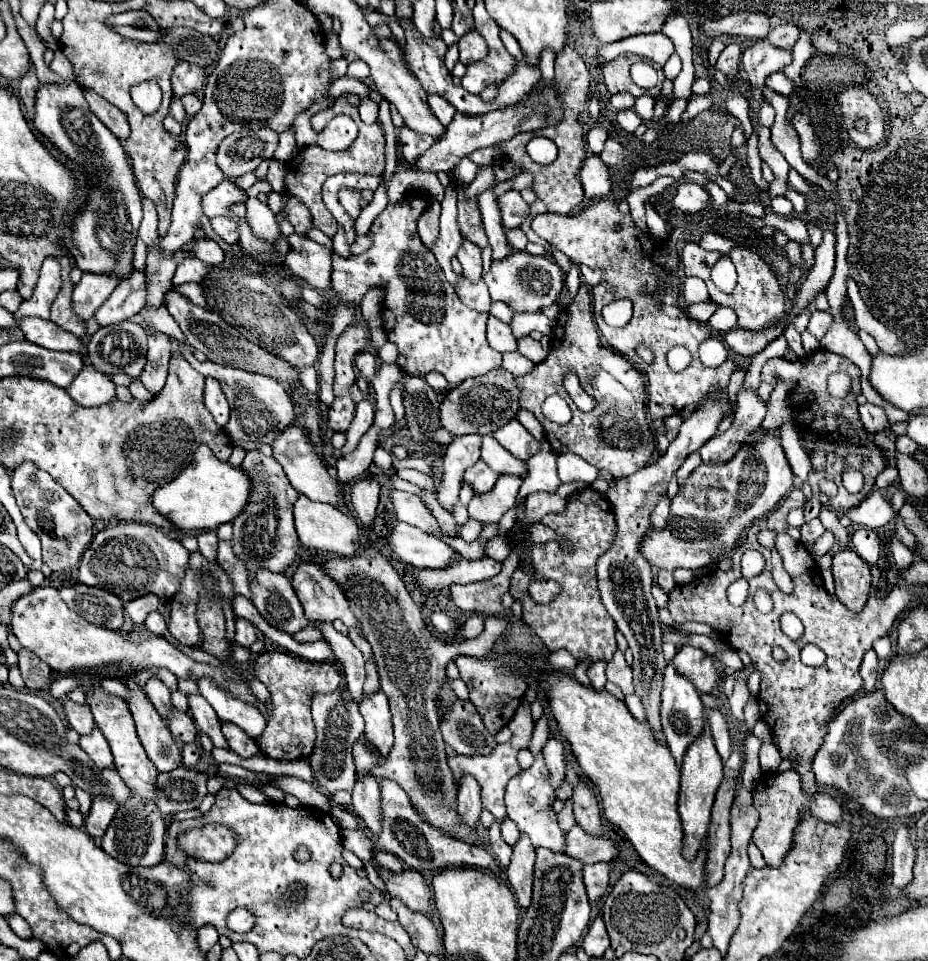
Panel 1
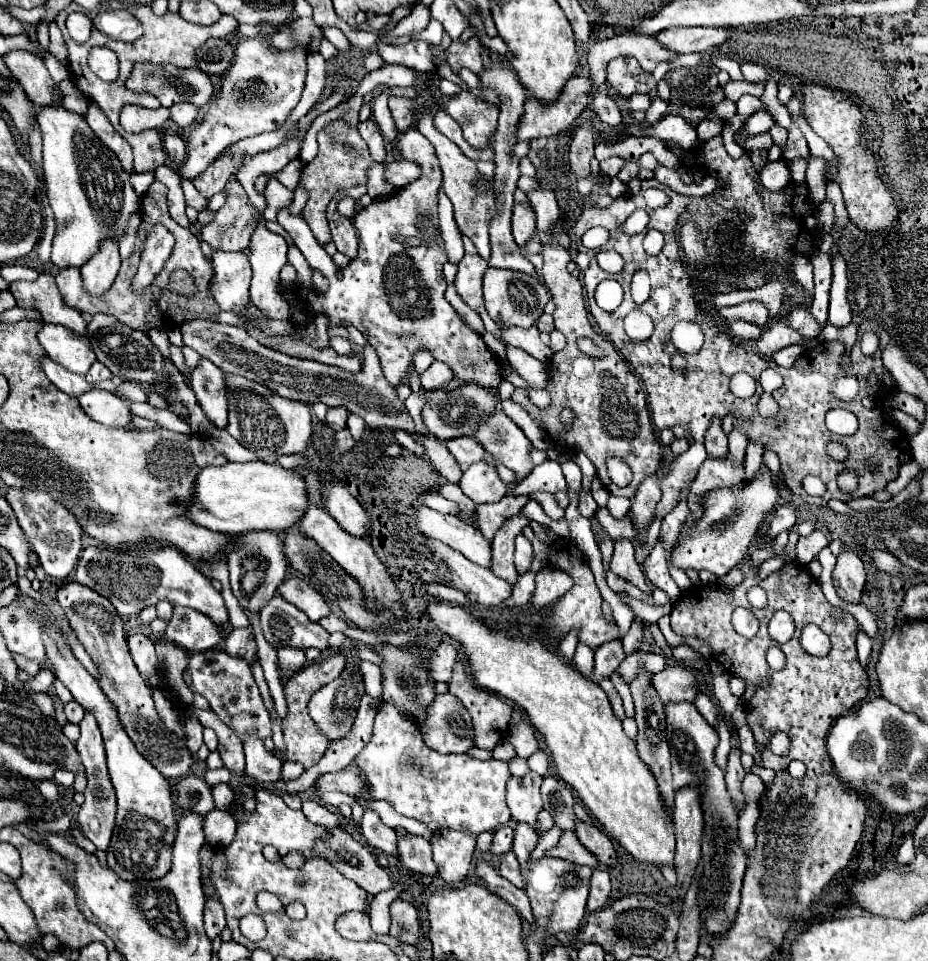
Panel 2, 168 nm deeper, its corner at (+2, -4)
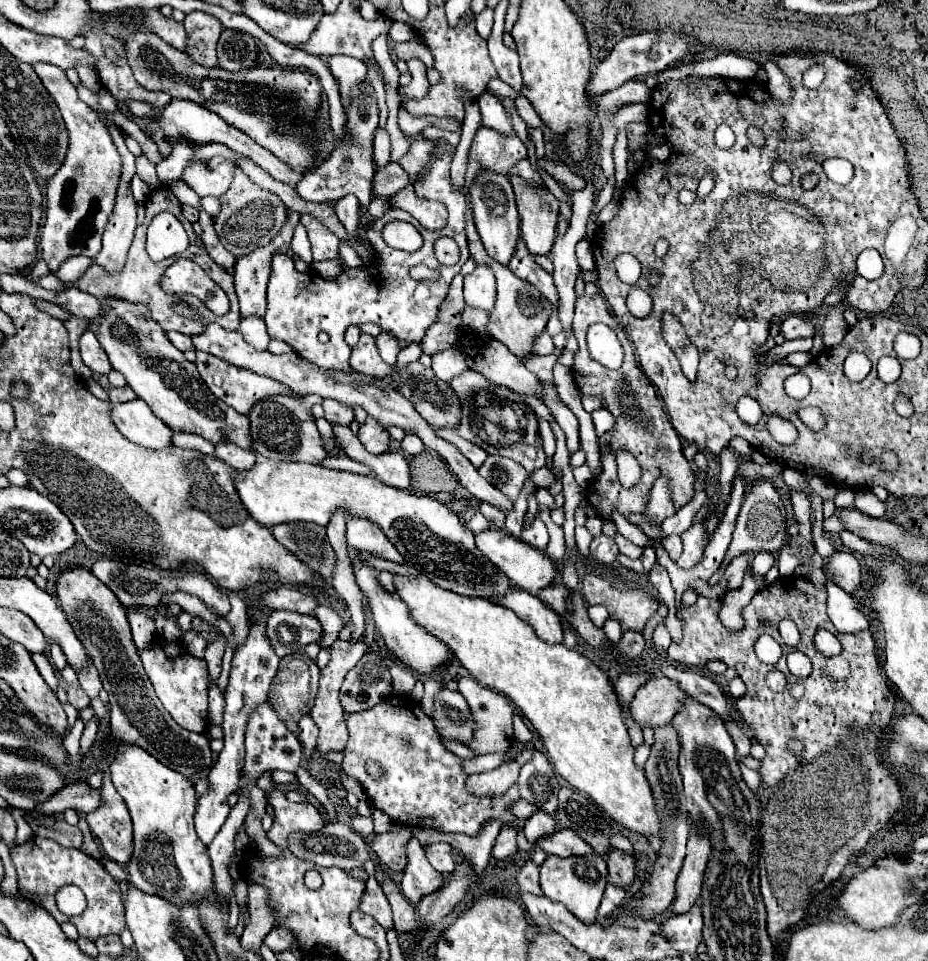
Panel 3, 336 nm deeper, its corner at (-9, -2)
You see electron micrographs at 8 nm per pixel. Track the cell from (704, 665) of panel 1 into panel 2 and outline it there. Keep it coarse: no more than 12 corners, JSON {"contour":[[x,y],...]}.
{"contour":[[684,667],[654,673],[662,705],[694,701],[694,673]]}

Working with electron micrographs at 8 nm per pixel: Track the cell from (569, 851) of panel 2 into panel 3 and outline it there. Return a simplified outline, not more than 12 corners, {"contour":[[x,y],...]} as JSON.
{"contour":[[561,829],[537,841],[547,855],[593,853],[573,829]]}

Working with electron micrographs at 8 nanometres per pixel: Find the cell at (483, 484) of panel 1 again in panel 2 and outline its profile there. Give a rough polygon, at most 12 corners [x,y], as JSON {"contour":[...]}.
{"contour":[[488,461],[470,465],[460,489],[476,505],[496,503],[506,483]]}

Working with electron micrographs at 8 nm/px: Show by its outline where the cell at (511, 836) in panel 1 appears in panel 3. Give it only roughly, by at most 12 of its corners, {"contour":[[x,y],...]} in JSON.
{"contour":[[501,827],[493,857],[507,859],[517,853],[517,827]]}

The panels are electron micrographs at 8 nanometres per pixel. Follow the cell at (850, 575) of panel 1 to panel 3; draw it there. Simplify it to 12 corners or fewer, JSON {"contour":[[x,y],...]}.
{"contour":[[853,553],[829,557],[827,573],[849,595],[861,585]]}

